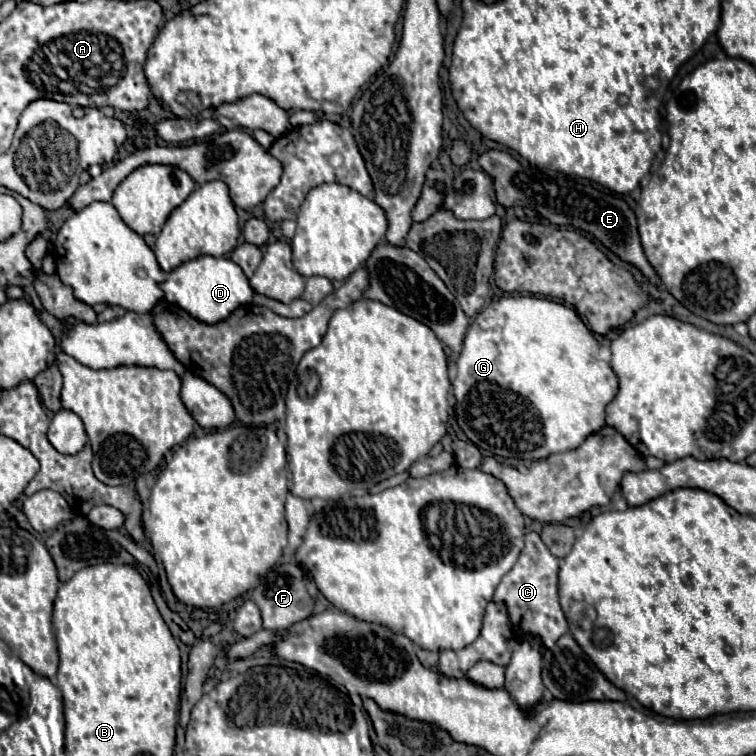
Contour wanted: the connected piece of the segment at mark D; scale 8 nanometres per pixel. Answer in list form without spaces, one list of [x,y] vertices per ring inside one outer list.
[[[201,255],[197,259],[185,261],[169,271],[167,279],[161,283],[161,289],[165,299],[177,303],[181,309],[189,311],[189,315],[201,319],[203,323],[219,323],[221,319],[227,319],[237,307],[251,303],[253,299],[253,289],[241,267],[237,267],[237,263],[227,257],[211,255]]]

